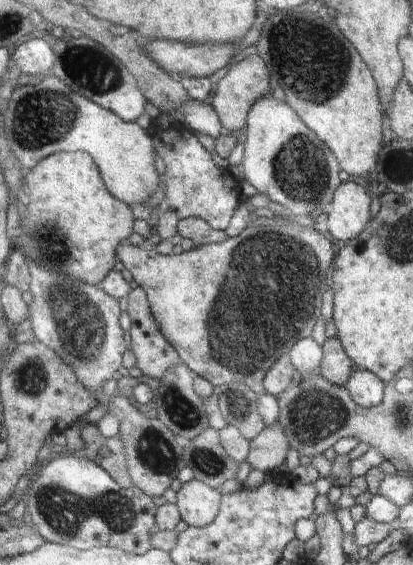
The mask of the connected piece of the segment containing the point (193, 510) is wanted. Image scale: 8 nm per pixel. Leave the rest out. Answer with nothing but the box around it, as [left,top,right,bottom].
[177,480,220,528]

